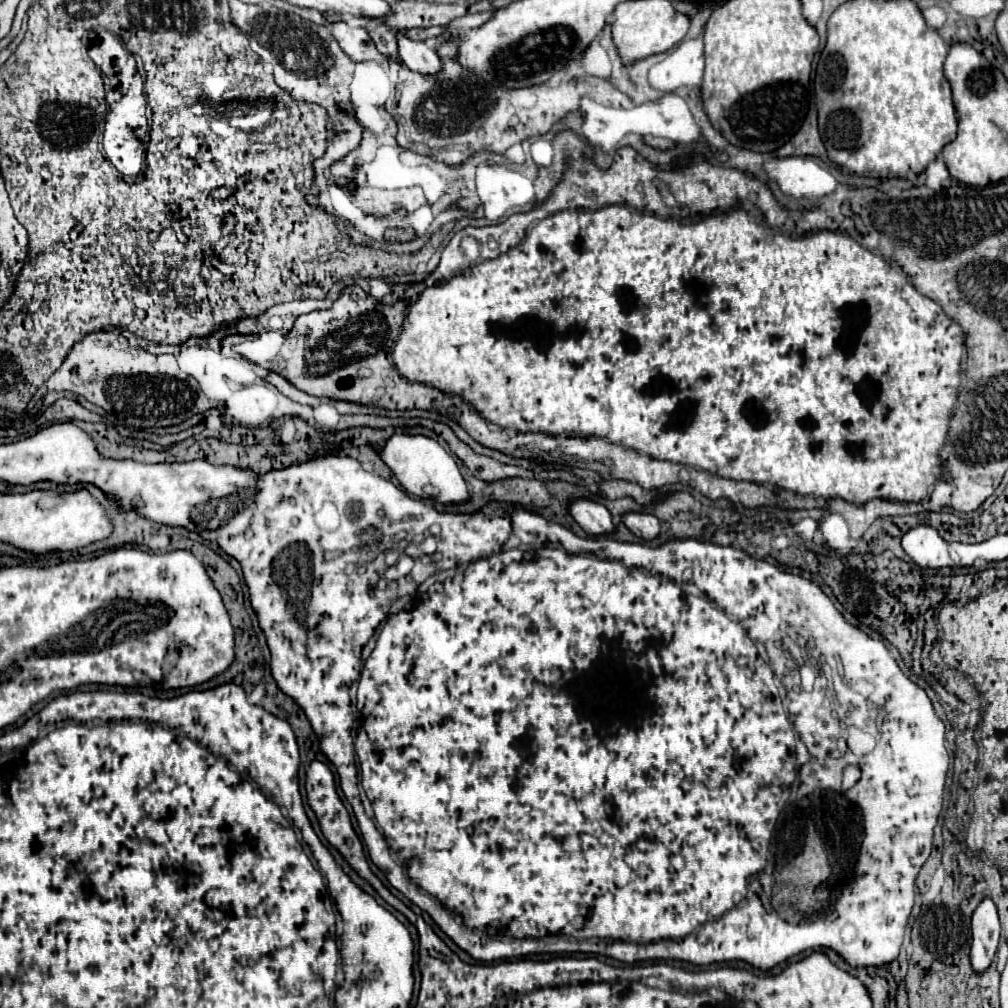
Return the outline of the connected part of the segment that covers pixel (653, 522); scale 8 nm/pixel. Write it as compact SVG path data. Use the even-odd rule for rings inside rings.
M626 514L624 524L630 532L644 540L656 540L660 536L660 524L654 514Z

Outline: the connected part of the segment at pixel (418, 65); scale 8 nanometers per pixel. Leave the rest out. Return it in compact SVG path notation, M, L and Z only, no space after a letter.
M396 32L396 38L398 38L398 48L400 48L400 60L412 72L418 72L422 76L434 76L442 70L440 56L436 54L432 44L410 40L400 32Z

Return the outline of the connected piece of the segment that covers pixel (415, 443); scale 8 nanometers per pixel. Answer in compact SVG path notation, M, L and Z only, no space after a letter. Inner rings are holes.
M394 434L382 448L382 460L390 466L390 470L394 472L398 482L406 488L408 494L414 494L418 498L432 498L442 504L462 504L470 498L468 484L462 478L454 458L432 438ZM430 488L432 494L428 494Z

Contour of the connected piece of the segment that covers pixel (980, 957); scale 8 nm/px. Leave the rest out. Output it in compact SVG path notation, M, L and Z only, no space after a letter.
M990 898L982 900L972 916L972 950L970 964L974 972L982 974L994 960L998 940L1000 940L1000 920L996 906Z

